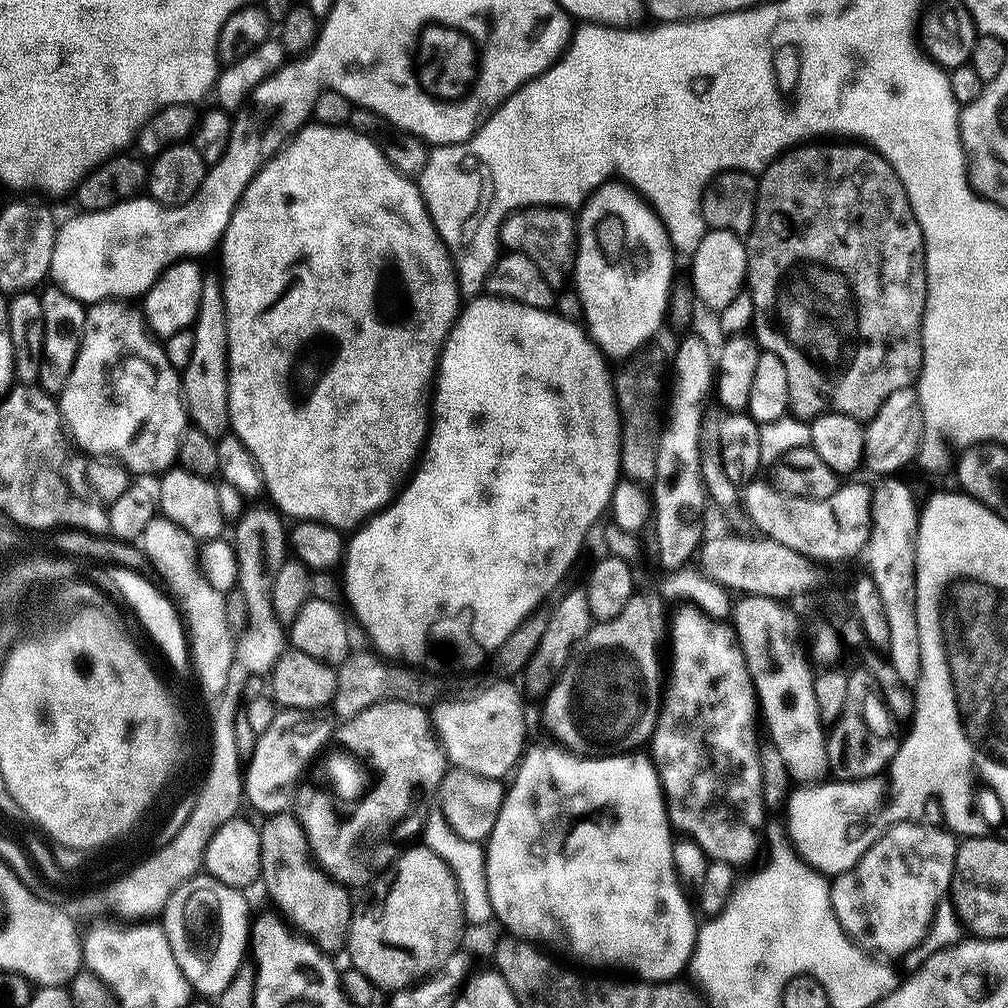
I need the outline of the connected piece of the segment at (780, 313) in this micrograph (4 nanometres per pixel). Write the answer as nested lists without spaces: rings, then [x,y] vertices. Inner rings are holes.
[[[808,142],[803,146],[797,146],[787,154],[781,155],[772,161],[764,169],[758,180],[756,190],[756,213],[752,223],[752,231],[746,237],[746,247],[748,250],[748,279],[746,281],[746,291],[752,295],[754,302],[754,318],[752,328],[754,329],[754,339],[761,349],[765,352],[772,352],[778,358],[782,358],[782,366],[786,366],[786,386],[788,387],[788,406],[791,415],[800,421],[811,422],[817,416],[823,416],[825,412],[841,412],[847,416],[852,416],[861,422],[871,420],[872,416],[894,394],[894,390],[911,388],[917,383],[920,367],[924,365],[924,343],[920,335],[924,329],[924,311],[928,301],[928,272],[924,268],[924,235],[918,226],[916,216],[912,213],[912,203],[908,201],[908,195],[904,189],[904,183],[898,178],[898,174],[890,167],[883,156],[877,154],[872,148],[860,142]]]

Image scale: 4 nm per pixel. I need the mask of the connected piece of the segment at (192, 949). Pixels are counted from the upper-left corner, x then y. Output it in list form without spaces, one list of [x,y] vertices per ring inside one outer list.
[[[197,874],[182,882],[178,890],[168,899],[162,913],[162,927],[170,950],[182,970],[182,974],[197,993],[209,998],[219,996],[220,991],[234,978],[234,974],[245,963],[244,948],[250,944],[250,915],[248,916],[248,900],[243,891],[232,888],[226,882],[216,880],[207,874]]]

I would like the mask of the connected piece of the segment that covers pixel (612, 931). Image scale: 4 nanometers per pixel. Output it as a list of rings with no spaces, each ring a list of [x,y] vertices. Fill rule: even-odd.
[[[558,746],[552,748],[532,748],[525,751],[514,775],[512,785],[507,785],[502,810],[494,830],[486,841],[488,858],[488,893],[495,919],[501,920],[509,928],[513,937],[537,946],[543,946],[553,953],[561,952],[572,960],[581,960],[589,964],[589,969],[621,968],[624,972],[633,972],[633,977],[644,982],[672,982],[680,971],[689,967],[692,949],[696,946],[698,920],[692,917],[692,908],[688,905],[685,889],[676,877],[676,867],[672,857],[674,829],[668,823],[668,809],[664,807],[664,793],[655,765],[647,755],[617,754],[599,758],[585,758]]]

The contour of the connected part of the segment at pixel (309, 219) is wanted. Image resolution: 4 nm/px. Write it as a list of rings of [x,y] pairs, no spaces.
[[[315,122],[304,127],[308,126],[309,128],[304,128],[301,132],[299,129],[276,155],[264,163],[259,174],[250,182],[250,186],[246,186],[246,190],[226,226],[224,239],[218,245],[221,268],[219,271],[222,273],[226,330],[228,331],[228,419],[231,431],[239,438],[243,448],[250,450],[250,454],[254,454],[254,462],[258,462],[260,467],[267,495],[272,495],[273,501],[271,500],[271,503],[285,517],[296,516],[297,521],[316,520],[319,524],[328,524],[332,528],[352,530],[365,523],[373,514],[381,511],[393,499],[398,485],[405,479],[406,473],[417,463],[418,457],[421,455],[430,427],[430,389],[433,387],[434,377],[438,371],[440,354],[444,351],[444,342],[448,339],[448,332],[460,314],[462,297],[460,283],[456,281],[456,268],[452,264],[452,255],[448,253],[447,246],[442,242],[442,238],[430,218],[428,207],[425,206],[424,200],[420,196],[419,187],[409,177],[394,170],[394,166],[390,166],[390,162],[386,162],[382,150],[378,150],[378,146],[374,146],[374,142],[370,138],[366,138],[360,132],[353,132],[351,127],[331,128]]]

